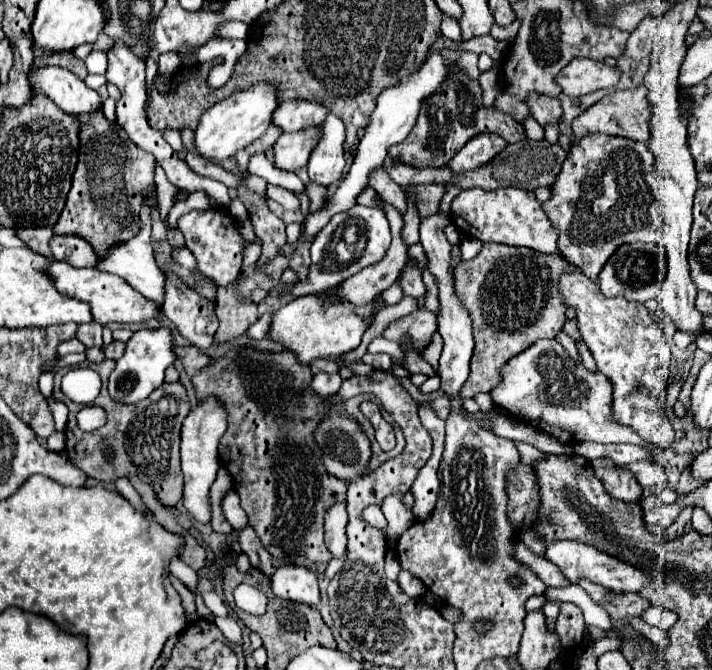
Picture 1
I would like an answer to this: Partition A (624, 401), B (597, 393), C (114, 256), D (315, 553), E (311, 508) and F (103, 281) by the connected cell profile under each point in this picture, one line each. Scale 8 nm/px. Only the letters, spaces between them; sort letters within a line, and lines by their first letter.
A
B
C
D E
F

